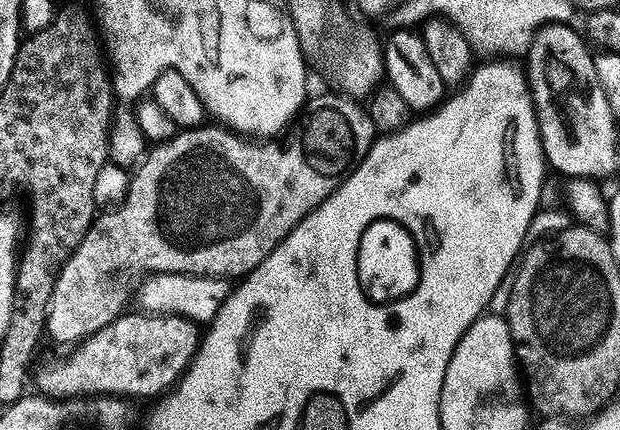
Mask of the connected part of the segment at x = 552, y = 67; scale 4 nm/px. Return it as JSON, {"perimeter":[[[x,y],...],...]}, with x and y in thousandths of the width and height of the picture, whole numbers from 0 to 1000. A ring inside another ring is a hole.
{"perimeter":[[[885,58],[861,84],[850,130],[850,181],[860,221],[973,221],[971,191],[966,188],[961,130],[952,121],[939,86],[921,58]]]}

